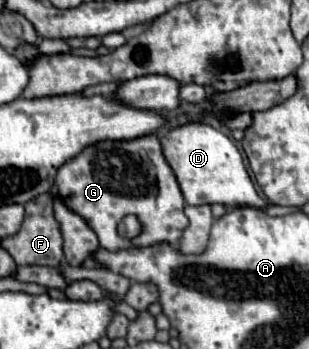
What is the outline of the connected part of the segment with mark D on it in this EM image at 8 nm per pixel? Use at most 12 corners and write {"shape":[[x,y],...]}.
{"shape":[[203,123],[161,135],[189,205],[265,207],[237,145]]}

